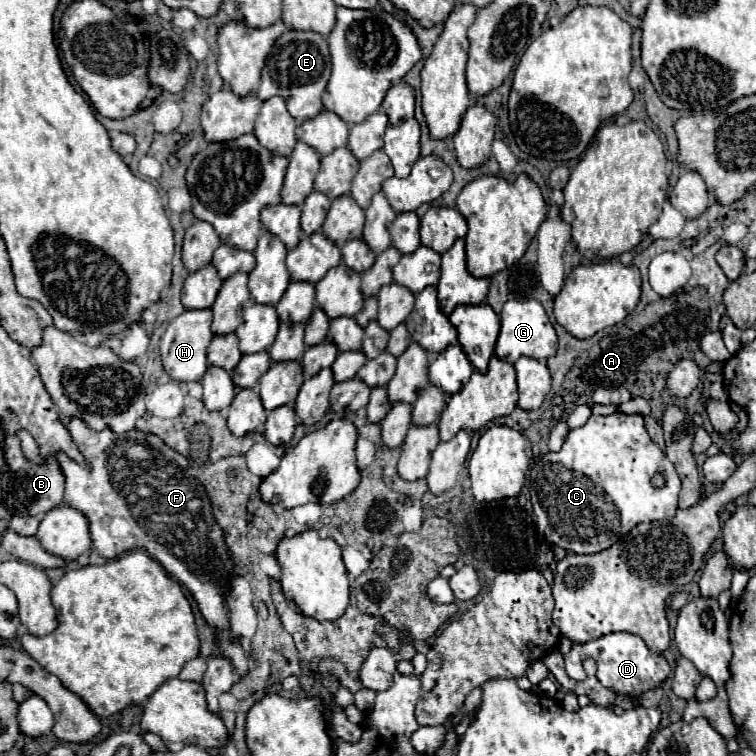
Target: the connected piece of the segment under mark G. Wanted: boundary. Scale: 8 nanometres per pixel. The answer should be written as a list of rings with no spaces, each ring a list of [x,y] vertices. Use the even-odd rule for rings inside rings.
[[[533,298],[505,302],[503,312],[501,312],[501,332],[497,338],[495,354],[501,360],[515,362],[521,356],[547,360],[549,356],[555,356],[555,352],[557,352],[557,334],[555,334],[555,328],[551,324],[545,308],[541,306],[541,302],[533,300]]]

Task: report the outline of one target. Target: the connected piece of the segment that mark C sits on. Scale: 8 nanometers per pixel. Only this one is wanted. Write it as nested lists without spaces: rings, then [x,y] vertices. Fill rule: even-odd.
[[[615,412],[611,416],[589,416],[585,426],[573,428],[559,452],[545,454],[529,472],[529,492],[533,510],[537,516],[537,528],[543,532],[545,540],[553,546],[561,546],[573,554],[595,554],[613,546],[621,536],[625,536],[639,522],[671,520],[677,512],[677,498],[681,492],[681,482],[675,466],[663,456],[659,446],[649,438],[643,416],[629,416]],[[655,472],[665,474],[665,486],[653,488],[651,476]]]

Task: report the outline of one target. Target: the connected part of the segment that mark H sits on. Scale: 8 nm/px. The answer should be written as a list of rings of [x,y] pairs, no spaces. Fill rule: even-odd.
[[[185,310],[179,314],[165,330],[161,338],[161,360],[165,372],[179,382],[189,382],[189,380],[201,380],[205,370],[207,370],[207,356],[205,350],[213,338],[211,332],[211,310]]]

